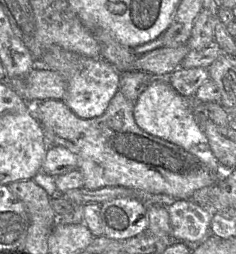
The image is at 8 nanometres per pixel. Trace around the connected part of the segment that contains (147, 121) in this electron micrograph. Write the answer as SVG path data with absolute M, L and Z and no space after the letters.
M168 77L153 78L150 85L139 95L134 106L134 119L147 133L182 147L210 167L219 166L203 132L198 114L204 102L181 96L169 83Z

